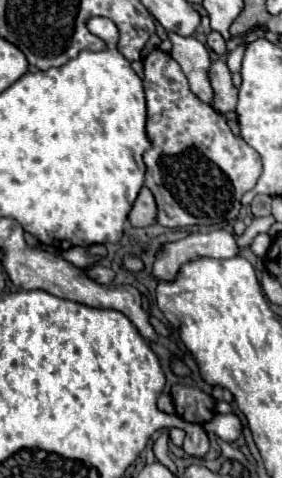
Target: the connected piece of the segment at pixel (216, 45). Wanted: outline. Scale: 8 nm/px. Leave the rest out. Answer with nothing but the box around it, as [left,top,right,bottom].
[206,31,226,55]

